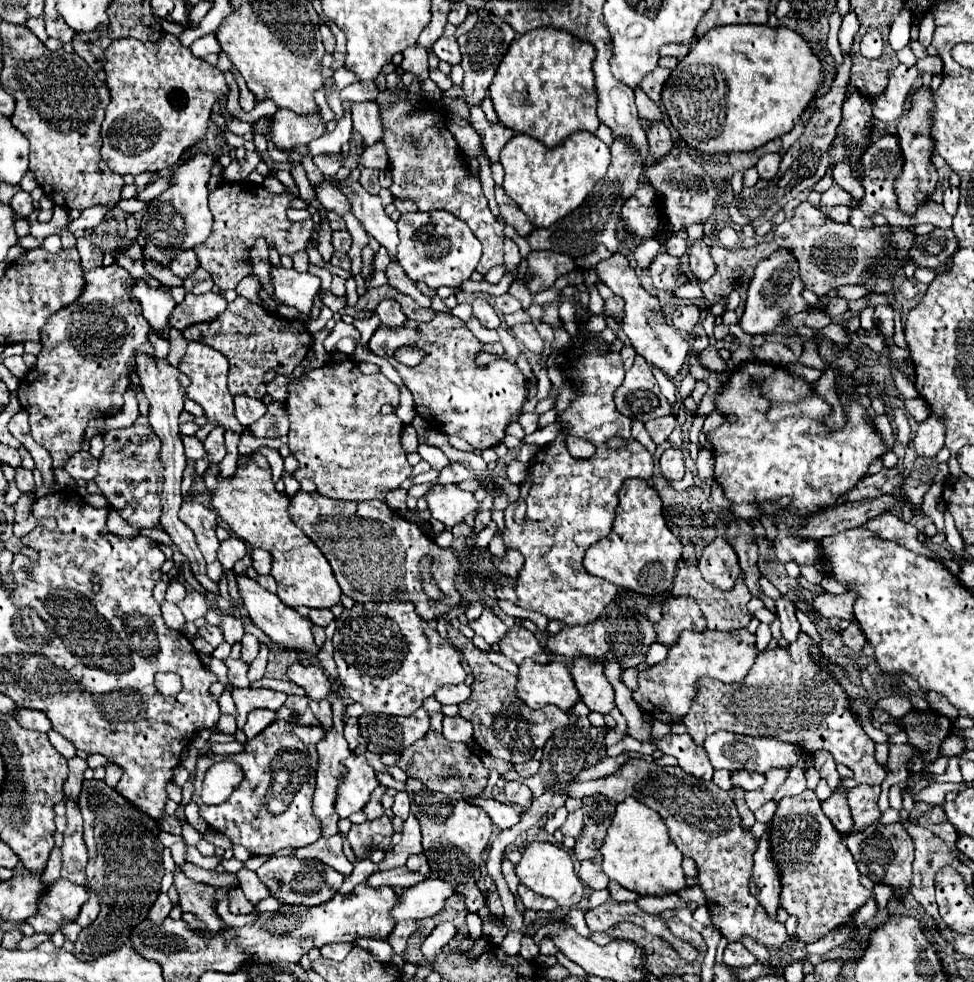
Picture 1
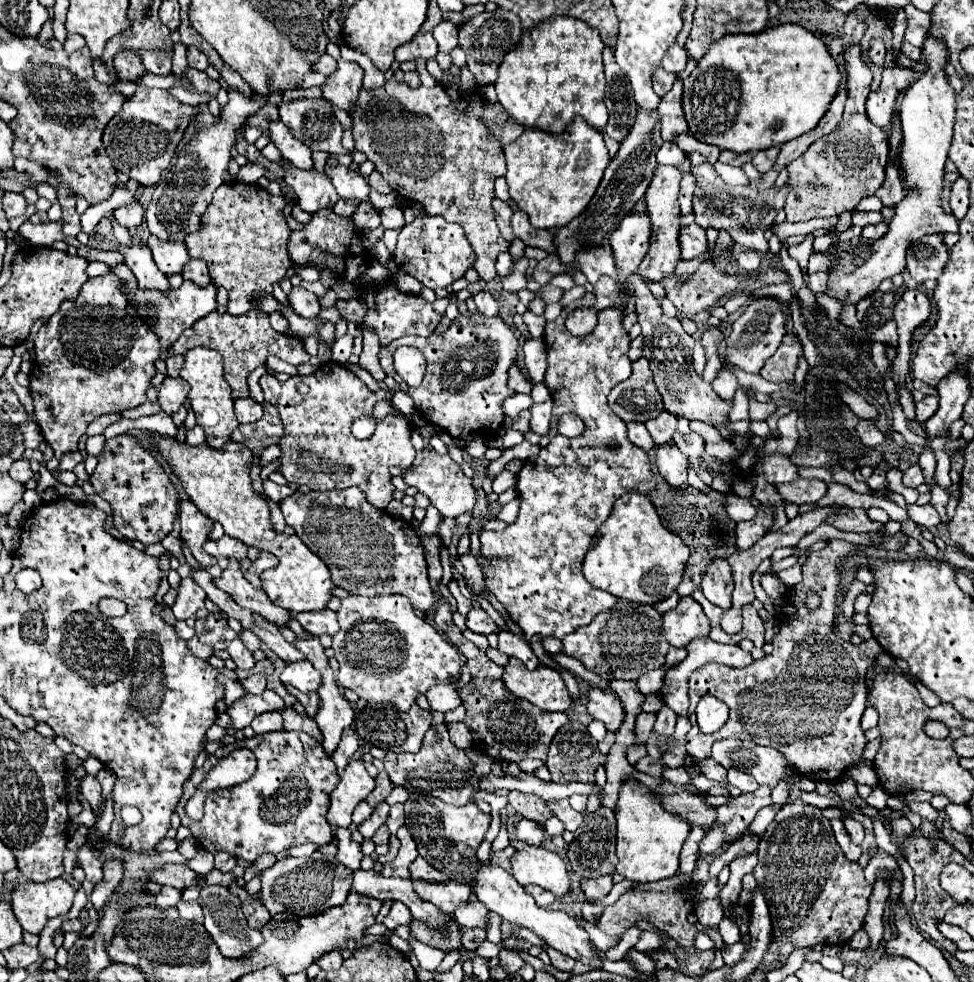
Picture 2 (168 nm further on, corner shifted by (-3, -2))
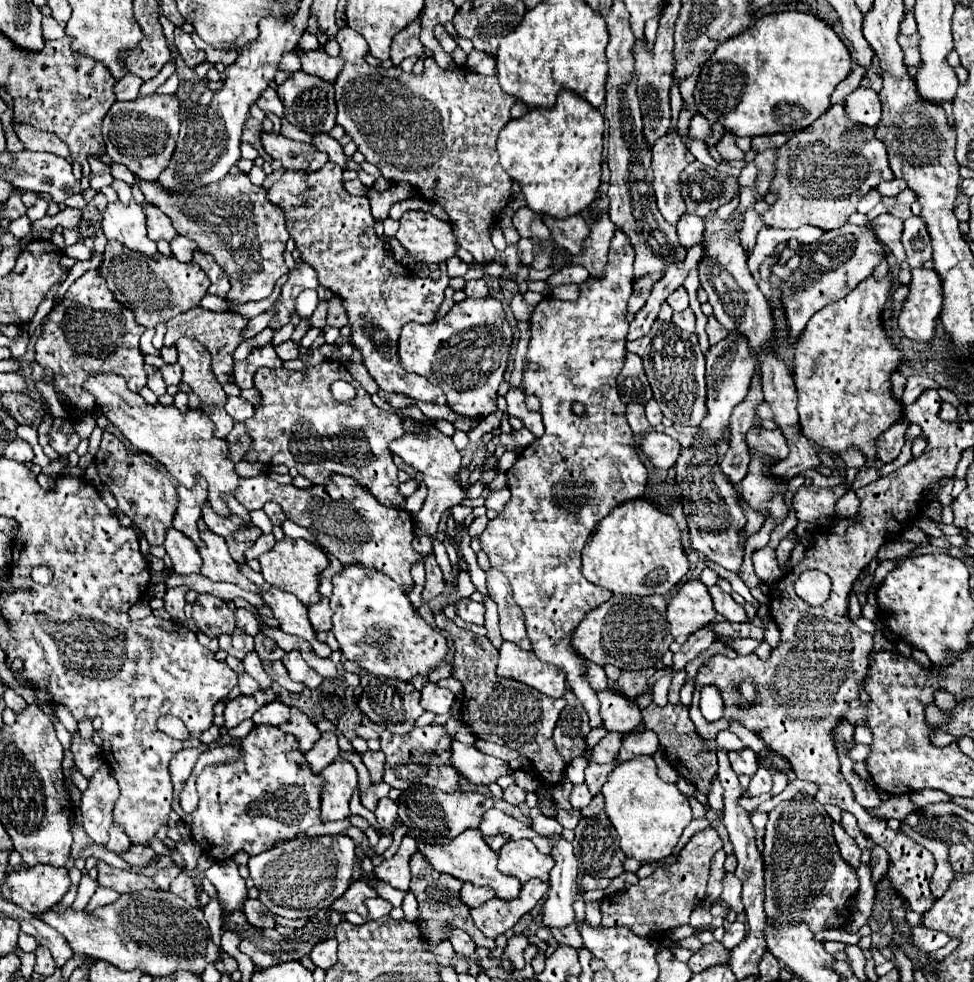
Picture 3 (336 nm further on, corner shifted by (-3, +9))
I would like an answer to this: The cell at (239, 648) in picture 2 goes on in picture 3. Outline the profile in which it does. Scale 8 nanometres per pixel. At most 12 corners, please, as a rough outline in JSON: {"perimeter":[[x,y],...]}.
{"perimeter":[[256,651],[244,657],[246,673],[268,689],[272,679],[264,673]]}

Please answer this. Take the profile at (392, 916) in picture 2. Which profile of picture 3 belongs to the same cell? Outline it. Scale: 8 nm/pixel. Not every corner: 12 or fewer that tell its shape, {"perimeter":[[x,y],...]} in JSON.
{"perimeter":[[382,897],[366,901],[368,917],[388,915],[392,905]]}

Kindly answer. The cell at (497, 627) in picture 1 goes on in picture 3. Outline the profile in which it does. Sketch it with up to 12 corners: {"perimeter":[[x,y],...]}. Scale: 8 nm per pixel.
{"perimeter":[[462,599],[458,615],[476,625],[484,625],[484,605]]}

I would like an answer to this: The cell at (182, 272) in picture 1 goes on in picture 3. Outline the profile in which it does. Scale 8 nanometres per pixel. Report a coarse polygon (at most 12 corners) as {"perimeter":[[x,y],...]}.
{"perimeter":[[154,205],[146,207],[146,227],[152,241],[170,243],[178,237],[170,217]]}

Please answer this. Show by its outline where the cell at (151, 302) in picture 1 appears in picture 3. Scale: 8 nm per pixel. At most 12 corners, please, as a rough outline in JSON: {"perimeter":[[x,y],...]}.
{"perimeter":[[136,201],[108,205],[102,231],[108,241],[158,255],[146,237],[146,215]]}

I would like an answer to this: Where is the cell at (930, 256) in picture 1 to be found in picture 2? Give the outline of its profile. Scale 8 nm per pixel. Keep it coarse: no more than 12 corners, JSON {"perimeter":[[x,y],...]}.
{"perimeter":[[940,234],[910,244],[906,270],[916,282],[938,278],[948,262]]}

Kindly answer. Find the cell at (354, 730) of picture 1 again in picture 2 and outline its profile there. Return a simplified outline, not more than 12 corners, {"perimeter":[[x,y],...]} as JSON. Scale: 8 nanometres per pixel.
{"perimeter":[[354,728],[342,732],[342,740],[332,762],[338,772],[344,772],[346,764],[358,750]]}

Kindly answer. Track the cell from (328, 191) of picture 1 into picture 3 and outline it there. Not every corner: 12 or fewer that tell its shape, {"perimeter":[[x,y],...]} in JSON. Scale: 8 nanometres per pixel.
{"perimeter":[[262,133],[264,151],[284,169],[316,171],[328,155],[280,133]]}

